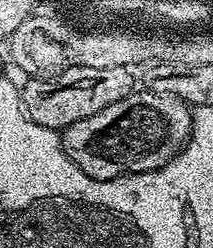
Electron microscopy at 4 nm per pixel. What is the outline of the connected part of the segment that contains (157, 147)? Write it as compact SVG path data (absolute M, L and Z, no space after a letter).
M134 90L122 102L82 118L60 132L64 152L90 178L113 180L129 172L153 172L169 164L192 134L192 112L176 96L162 96L151 90Z

